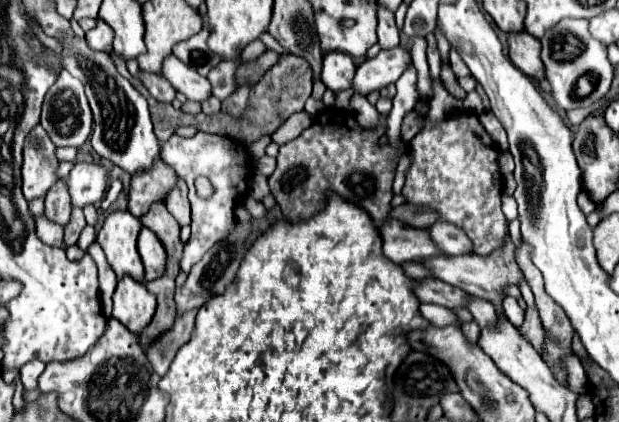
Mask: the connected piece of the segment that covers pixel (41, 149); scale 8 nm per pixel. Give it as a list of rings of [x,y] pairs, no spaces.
[[[36,125],[26,137],[22,161],[22,193],[28,201],[44,197],[50,185],[58,181],[58,159],[54,151],[56,145],[52,143],[52,139],[46,135],[42,125]]]

